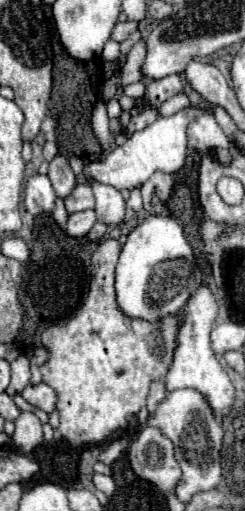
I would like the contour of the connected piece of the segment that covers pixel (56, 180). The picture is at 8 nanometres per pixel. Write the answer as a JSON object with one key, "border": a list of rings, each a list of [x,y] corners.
{"border":[[[58,154],[54,160],[50,160],[48,178],[60,198],[66,198],[76,186],[76,176],[68,164],[68,158],[62,154]]]}

